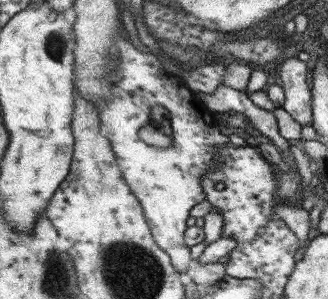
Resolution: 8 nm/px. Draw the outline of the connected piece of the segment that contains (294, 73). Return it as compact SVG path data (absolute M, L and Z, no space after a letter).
M288 58L281 63L281 83L285 109L301 126L312 126L311 71L299 58Z

